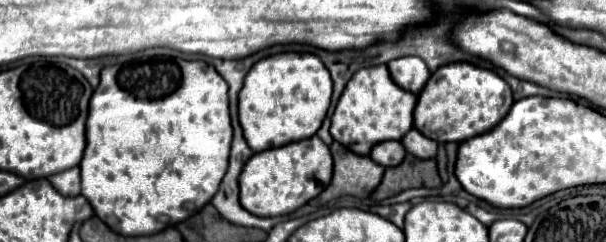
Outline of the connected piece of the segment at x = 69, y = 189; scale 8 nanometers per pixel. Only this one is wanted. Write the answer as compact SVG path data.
M69 168L65 172L53 174L47 178L57 190L61 190L63 196L79 196L81 186L79 186L79 168Z

